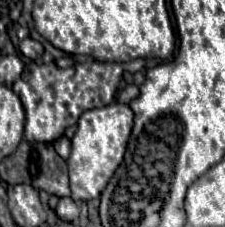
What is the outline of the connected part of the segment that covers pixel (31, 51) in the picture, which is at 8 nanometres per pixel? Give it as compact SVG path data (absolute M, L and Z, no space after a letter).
M33 38L23 40L23 42L19 44L19 50L21 50L21 54L23 54L25 58L29 58L29 60L33 60L33 62L39 62L41 56L43 56L43 46L41 46L37 40L33 40Z

